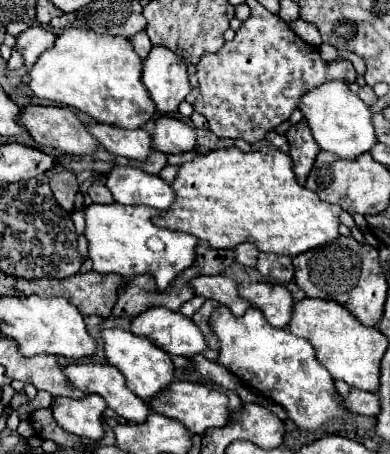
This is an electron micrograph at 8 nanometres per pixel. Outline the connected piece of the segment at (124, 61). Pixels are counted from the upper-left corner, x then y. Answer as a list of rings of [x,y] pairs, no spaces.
[[[66,28],[54,42],[52,48],[48,48],[32,66],[28,72],[30,76],[30,90],[44,100],[62,104],[62,106],[74,106],[80,112],[86,112],[96,122],[122,126],[122,128],[138,128],[144,126],[152,114],[156,112],[142,80],[140,80],[140,68],[142,60],[132,52],[130,40],[124,40],[120,36],[98,36],[94,32],[82,30],[82,28]]]

